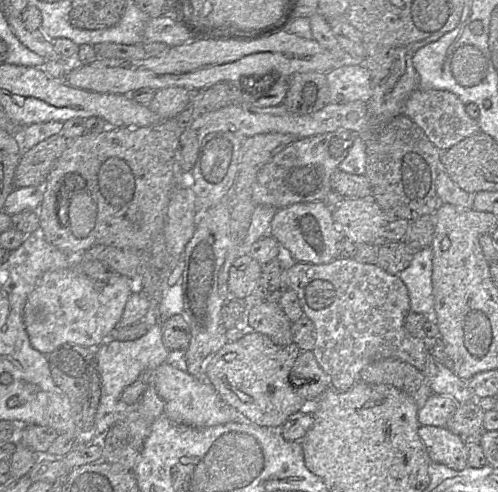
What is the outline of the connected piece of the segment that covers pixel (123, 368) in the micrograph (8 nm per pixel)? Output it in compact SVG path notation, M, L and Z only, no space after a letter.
M151 324L147 332L132 341L109 339L94 349L96 369L100 378L100 400L94 418L96 439L100 439L115 423L124 419L134 405L120 400L124 388L131 385L142 371L154 371L167 361L169 351L162 342L161 324Z

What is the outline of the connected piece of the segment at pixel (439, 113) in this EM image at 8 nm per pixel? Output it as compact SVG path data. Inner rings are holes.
M418 88L407 98L402 114L416 123L440 151L448 150L464 138L480 132L477 119L468 115L462 101L455 94L444 90Z

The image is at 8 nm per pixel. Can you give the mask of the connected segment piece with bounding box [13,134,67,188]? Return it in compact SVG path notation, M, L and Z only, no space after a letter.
M53 135L21 155L13 176L13 188L45 183L48 174L67 147L67 139Z

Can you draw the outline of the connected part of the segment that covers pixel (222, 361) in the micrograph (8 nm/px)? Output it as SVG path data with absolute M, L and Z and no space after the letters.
M246 331L239 340L226 343L206 359L204 377L226 404L235 408L251 423L262 427L280 428L290 415L301 411L306 404L306 400L297 393L297 389L290 382L290 372L300 351L295 344L280 347L264 334Z

